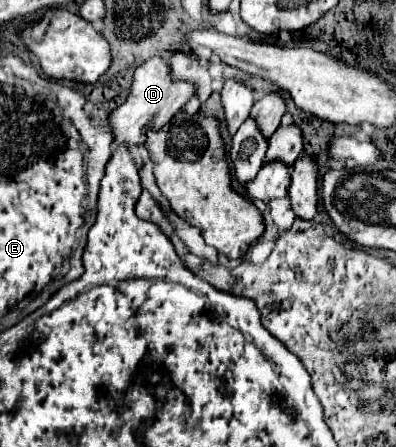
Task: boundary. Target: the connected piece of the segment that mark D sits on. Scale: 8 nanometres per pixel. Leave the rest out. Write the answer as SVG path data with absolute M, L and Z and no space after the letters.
M151 58L143 62L133 76L133 86L123 104L119 104L109 116L109 130L113 134L113 146L133 146L145 144L147 132L161 130L179 110L181 106L193 96L195 88L185 82L171 82L169 80L169 62L163 58Z

